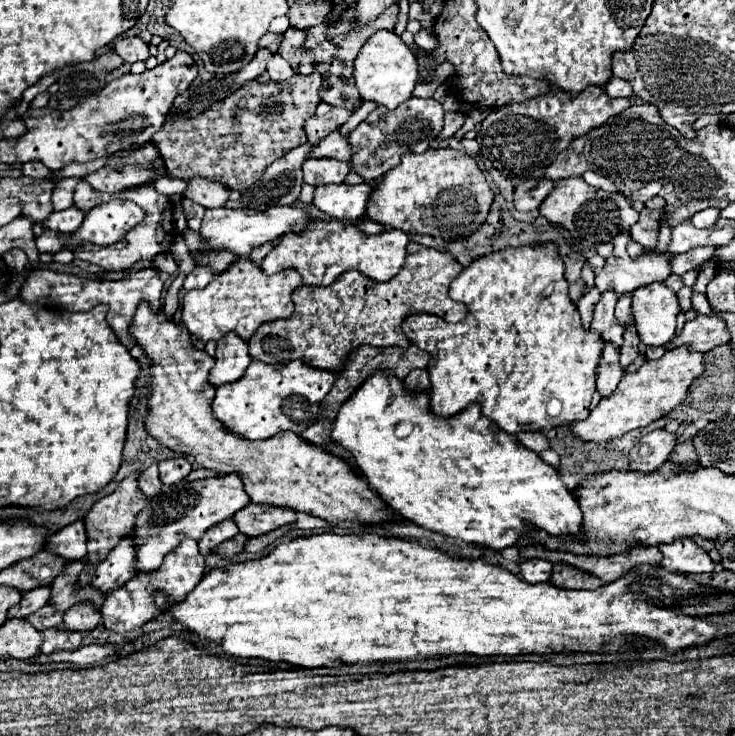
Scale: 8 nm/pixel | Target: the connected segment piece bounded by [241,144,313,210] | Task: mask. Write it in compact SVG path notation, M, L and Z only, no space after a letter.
M301 144L293 148L289 154L285 154L281 160L269 164L261 180L257 180L257 184L253 184L253 188L249 188L249 192L241 196L241 206L265 210L269 206L293 204L303 184L301 164L311 150L311 144Z

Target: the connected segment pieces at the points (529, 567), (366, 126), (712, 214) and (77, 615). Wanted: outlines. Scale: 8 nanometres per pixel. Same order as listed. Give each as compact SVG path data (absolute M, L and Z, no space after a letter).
M531 558L531 560L521 562L519 568L521 568L519 574L523 576L523 580L527 580L529 584L539 584L539 582L549 580L553 564L547 560L541 560L541 558Z
M409 98L395 110L387 110L377 106L351 134L349 134L349 146L351 146L351 168L359 176L363 176L367 182L381 178L387 170L399 164L399 158L407 152L425 152L435 140L443 128L443 106L435 100L419 100Z
M705 208L701 212L697 212L691 222L697 226L697 228L711 228L715 222L719 220L719 210L717 208Z
M75 604L65 612L63 618L65 630L71 632L89 632L101 624L101 612L93 608L93 604Z

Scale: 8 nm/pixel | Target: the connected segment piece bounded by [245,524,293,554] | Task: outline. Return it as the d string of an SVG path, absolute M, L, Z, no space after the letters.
M293 524L283 526L283 528L277 528L277 530L273 530L273 532L269 532L269 534L257 536L257 538L249 538L249 540L245 542L245 552L251 552L251 554L259 554L259 552L263 552L269 544L273 544L277 538L285 536L291 528L293 528Z

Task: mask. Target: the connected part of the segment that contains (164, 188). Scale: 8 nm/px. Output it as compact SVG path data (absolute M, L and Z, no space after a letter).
M161 176L157 178L155 182L151 182L153 188L165 196L173 196L173 194L183 194L185 188L187 188L187 182L185 180L179 180L179 178L169 178L169 176Z

